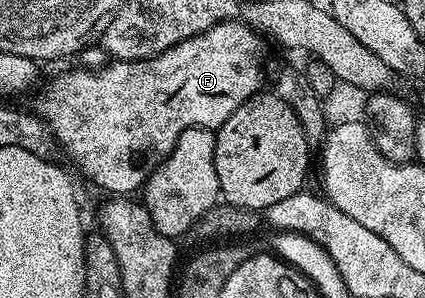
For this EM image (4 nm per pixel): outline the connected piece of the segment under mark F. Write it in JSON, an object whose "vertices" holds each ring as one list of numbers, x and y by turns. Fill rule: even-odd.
{"vertices":[[226,20,193,38,185,38,185,42,148,60,111,60,104,63,103,67,94,70,79,66,76,67,76,72,63,72,60,76,53,77,47,85,45,85,46,83,42,85,42,88,44,87,43,97,39,100,37,112,55,135,55,143,61,152,64,152,97,187,104,188,107,194,135,194,147,183,152,170,171,153,173,146,179,141,185,130,190,128,218,130,231,117,233,110,237,110,246,100,262,89,259,87,263,84,263,44,265,45,264,37,253,31,242,20]]}

